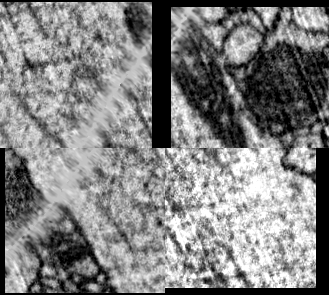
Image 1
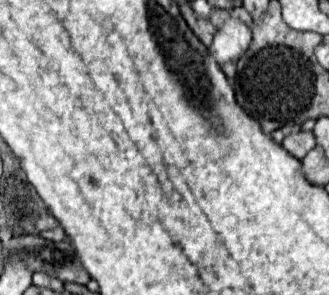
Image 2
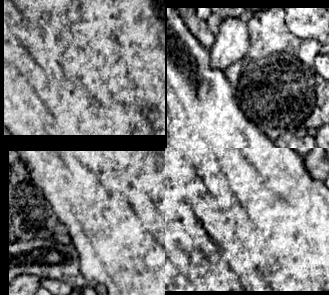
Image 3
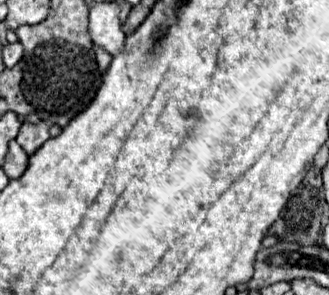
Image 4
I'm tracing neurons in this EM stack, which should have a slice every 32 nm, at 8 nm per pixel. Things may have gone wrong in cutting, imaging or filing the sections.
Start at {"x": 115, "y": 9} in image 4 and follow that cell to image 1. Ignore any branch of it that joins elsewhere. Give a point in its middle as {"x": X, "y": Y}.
{"x": 244, "y": 43}

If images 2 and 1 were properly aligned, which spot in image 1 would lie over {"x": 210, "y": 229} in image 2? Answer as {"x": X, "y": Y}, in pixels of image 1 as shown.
{"x": 200, "y": 216}

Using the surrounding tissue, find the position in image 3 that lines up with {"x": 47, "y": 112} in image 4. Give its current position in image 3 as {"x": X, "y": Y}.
{"x": 288, "y": 125}

